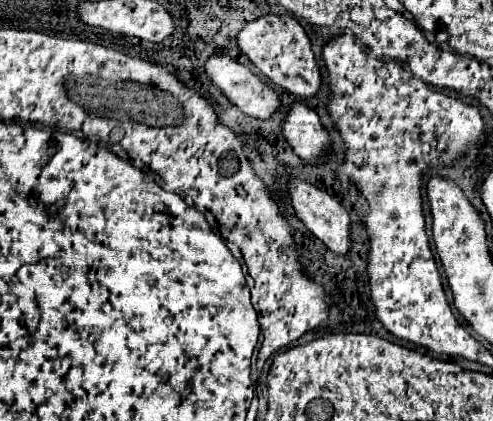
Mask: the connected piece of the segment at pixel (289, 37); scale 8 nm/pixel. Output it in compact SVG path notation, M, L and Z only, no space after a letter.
M266 14L256 18L254 22L248 22L236 36L236 44L242 54L248 56L248 60L276 86L288 90L294 96L308 98L314 96L322 84L320 68L316 64L312 44L308 34L304 32L302 24L294 20L292 16L276 16Z

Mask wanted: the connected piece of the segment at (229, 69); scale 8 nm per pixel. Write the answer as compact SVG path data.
M216 52L208 58L206 66L204 66L208 78L222 90L222 94L232 102L236 104L244 114L248 116L254 116L254 118L268 118L276 108L278 108L278 94L268 88L254 72L250 72L242 62L230 58L228 54L222 54L222 52Z

